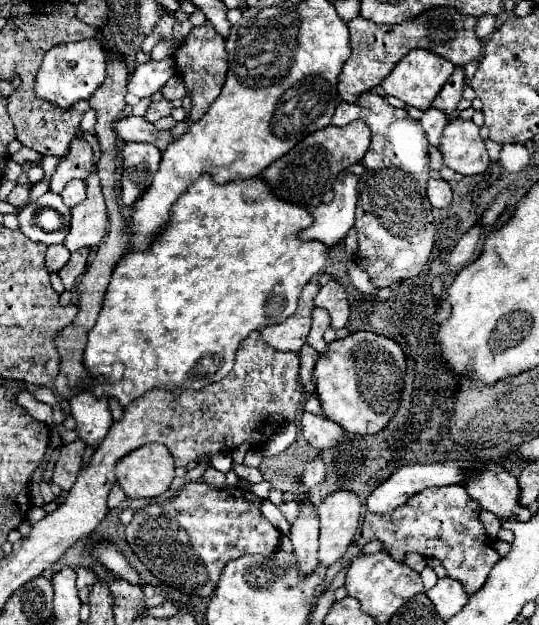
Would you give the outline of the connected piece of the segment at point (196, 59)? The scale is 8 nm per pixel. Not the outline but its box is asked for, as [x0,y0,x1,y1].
[174,22,228,122]

